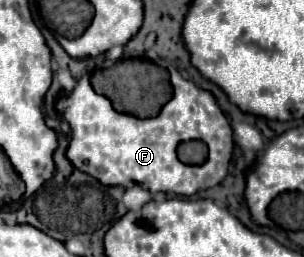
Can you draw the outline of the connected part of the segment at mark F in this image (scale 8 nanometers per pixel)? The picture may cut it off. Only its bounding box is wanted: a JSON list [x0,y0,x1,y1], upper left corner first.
[55,66,233,196]

